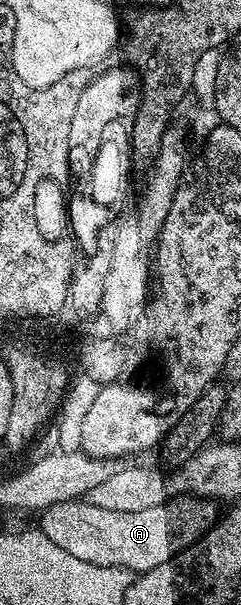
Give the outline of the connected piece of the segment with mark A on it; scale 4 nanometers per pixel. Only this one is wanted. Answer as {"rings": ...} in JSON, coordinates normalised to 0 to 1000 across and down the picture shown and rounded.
{"rings":[[[718,820],[697,830],[593,840],[593,846],[461,846],[394,840],[361,826],[232,830],[166,845],[166,881],[191,883],[212,899],[295,912],[328,926],[398,936],[506,936],[539,945],[660,939],[817,894],[909,855],[905,831],[813,820]]]}

